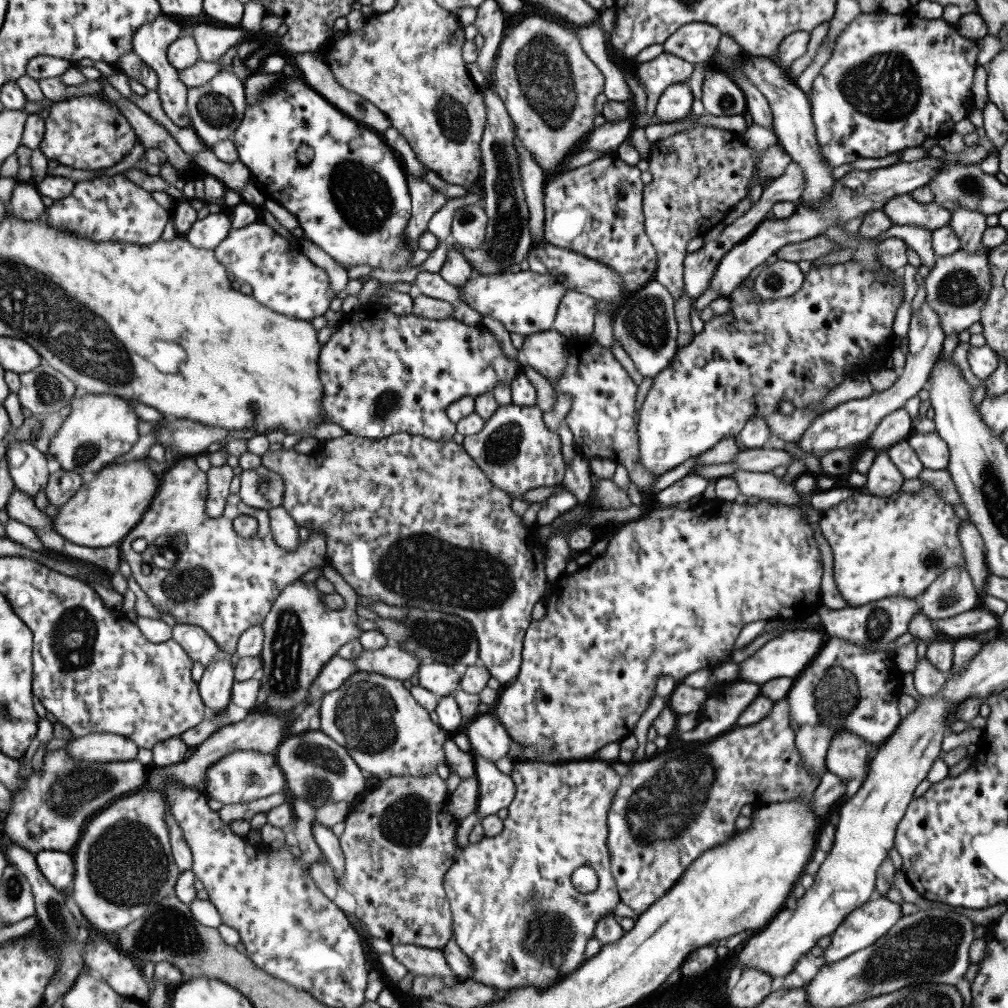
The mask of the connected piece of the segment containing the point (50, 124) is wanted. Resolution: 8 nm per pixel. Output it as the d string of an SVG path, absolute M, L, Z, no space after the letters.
M79 96L78 98L63 99L52 103L48 109L48 116L43 120L44 133L38 150L48 161L56 161L59 165L70 166L77 170L108 169L118 164L134 146L136 134L129 126L127 119L118 111L116 105L101 99L100 96Z

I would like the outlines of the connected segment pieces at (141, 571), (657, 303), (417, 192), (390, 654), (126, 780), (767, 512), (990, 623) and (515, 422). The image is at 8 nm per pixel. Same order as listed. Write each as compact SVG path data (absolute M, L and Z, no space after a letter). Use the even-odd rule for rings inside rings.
M193 457L174 460L161 473L159 486L139 523L122 539L118 548L121 559L128 565L131 577L158 612L171 615L178 625L197 626L222 652L233 654L239 636L247 628L262 624L272 602L285 585L299 579L314 567L321 569L327 564L326 541L322 532L309 532L305 542L299 541L292 552L286 552L273 541L268 527L268 511L251 509L251 506L246 506L236 494L227 496L223 513L218 518L208 518L205 511L206 488L206 474L195 465ZM237 516L247 516L255 520L257 529L253 536L240 538L235 533L232 523ZM159 536L167 537L166 553L175 562L169 570L157 568L152 562L160 552L153 544ZM138 538L147 543L143 552L134 552L131 549L131 542Z
M649 280L635 292L627 293L612 313L612 334L631 359L641 376L653 378L665 370L677 349L677 327L674 316L674 300L666 288L655 280Z
M404 171L404 174L410 196L410 215L407 225L403 227L403 240L406 247L415 252L418 239L423 237L429 218L448 200L447 195L439 193L429 183L413 177L409 172Z
M388 643L375 650L362 648L352 662L357 671L382 674L403 681L417 672L420 661L397 645Z
M61 747L47 751L42 757L41 766L36 772L22 773L23 789L12 795L13 803L3 823L3 833L10 841L35 854L41 850L71 852L77 844L86 823L100 810L117 800L119 794L129 790L141 790L147 781L147 766L136 759L128 761L81 761L71 759L67 751Z
M716 497L713 500L701 501L695 506L690 506L687 510L677 510L677 508L663 508L663 509L653 509L649 510L646 514L643 514L637 520L627 521L620 525L609 538L608 544L606 545L605 552L600 557L593 558L593 560L584 568L579 568L575 573L568 574L560 577L557 584L554 586L553 591L549 597L544 597L543 603L545 606L545 615L539 620L531 619L526 632L523 634L522 639L522 649L521 649L521 662L519 667L519 672L516 677L505 685L503 689L499 690L498 698L496 700L495 706L495 716L502 723L507 736L509 736L511 741L518 743L520 745L520 751L517 756L514 757L515 761L537 761L551 764L560 764L562 762L570 762L577 760L587 760L592 754L597 752L598 748L601 748L604 744L609 742L619 742L625 736L632 734L632 728L635 726L635 722L639 720L639 716L643 714L643 711L654 694L654 686L657 678L659 676L669 676L673 678L676 682L680 683L681 680L691 674L694 670L699 670L701 668L713 669L718 666L727 655L733 652L733 644L737 638L737 634L740 632L743 626L749 624L749 622L755 622L755 620L767 620L772 621L774 619L780 622L785 622L788 620L801 620L803 621L809 614L815 614L817 608L821 608L823 603L821 603L821 593L819 591L819 584L821 584L821 576L823 574L822 562L820 560L819 545L816 542L816 536L814 536L814 528L810 526L808 518L804 516L803 511L801 511L802 506L785 506L777 504L776 502L771 502L770 500L761 500L757 502L754 506L747 506L746 504L735 504L733 501L722 501Z
M980 607L949 618L931 621L935 625L935 631L940 633L941 637L954 639L970 638L973 633L984 634L999 626L997 616Z
M513 403L498 405L495 412L484 420L479 432L463 437L461 445L469 457L485 473L485 477L493 486L511 496L512 499L523 500L521 496L525 491L539 486L559 485L563 480L565 463L561 456L560 440L556 431L551 431L544 425L541 414L541 410L536 405L525 406Z

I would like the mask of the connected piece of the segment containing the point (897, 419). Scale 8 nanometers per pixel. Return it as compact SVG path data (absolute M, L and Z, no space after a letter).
M903 407L884 416L863 445L866 448L885 450L893 443L903 441L911 434L911 417Z

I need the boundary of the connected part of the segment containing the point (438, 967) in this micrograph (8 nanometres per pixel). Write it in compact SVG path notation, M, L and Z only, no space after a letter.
M392 945L392 955L414 976L439 976L444 980L463 982L455 977L445 962L442 950L427 949L415 945Z

